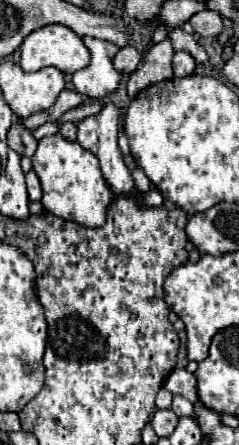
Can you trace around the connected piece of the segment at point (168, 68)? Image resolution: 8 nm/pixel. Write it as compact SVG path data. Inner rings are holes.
M172 41L154 43L142 57L142 65L132 73L128 81L128 95L134 99L148 85L172 79Z

